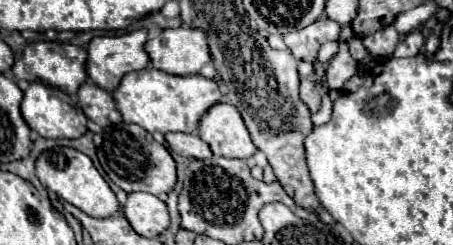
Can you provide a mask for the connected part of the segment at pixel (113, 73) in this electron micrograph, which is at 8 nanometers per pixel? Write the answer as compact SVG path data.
M134 30L134 32L126 32L126 34L118 34L118 36L96 36L92 38L90 46L88 46L88 62L86 62L86 70L88 76L104 90L114 92L116 86L120 84L120 80L134 70L144 70L150 62L144 44L148 40L148 30Z

